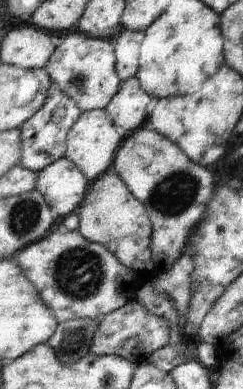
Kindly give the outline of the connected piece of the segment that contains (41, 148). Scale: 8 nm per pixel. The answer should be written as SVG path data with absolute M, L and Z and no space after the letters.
M53 82L47 89L45 104L31 118L19 126L21 141L20 165L27 170L39 172L57 159L66 156L66 140L69 129L77 122L82 110L59 90Z

